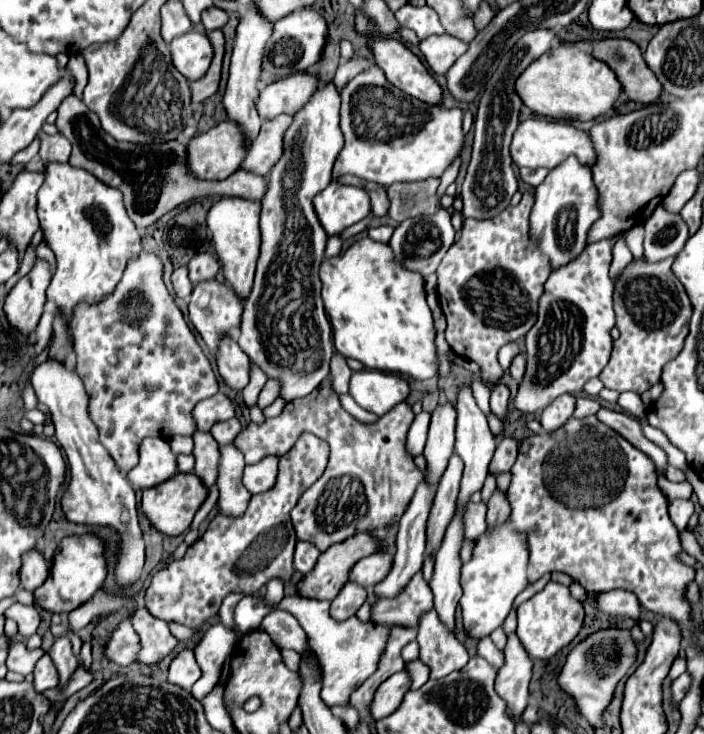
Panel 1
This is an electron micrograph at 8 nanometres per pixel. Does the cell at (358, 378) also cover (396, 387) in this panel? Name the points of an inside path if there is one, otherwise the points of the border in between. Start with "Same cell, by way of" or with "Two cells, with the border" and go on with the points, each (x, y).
Same cell, by way of (378, 382)

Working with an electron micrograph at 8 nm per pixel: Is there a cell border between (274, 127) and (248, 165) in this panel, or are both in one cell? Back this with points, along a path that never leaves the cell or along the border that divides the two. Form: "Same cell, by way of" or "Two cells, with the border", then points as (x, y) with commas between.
Same cell, by way of (262, 146)

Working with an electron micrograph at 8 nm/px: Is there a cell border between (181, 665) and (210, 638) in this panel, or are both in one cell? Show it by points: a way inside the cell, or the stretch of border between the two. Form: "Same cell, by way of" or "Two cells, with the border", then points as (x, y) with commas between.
Two cells, with the border (190, 691), (193, 688), (193, 685), (201, 678), (202, 675), (201, 668), (199, 667), (197, 660), (195, 659), (194, 651)

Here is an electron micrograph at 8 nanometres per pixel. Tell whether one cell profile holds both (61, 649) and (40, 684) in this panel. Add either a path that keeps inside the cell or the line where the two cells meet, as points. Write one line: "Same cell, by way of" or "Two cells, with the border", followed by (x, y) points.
Two cells, with the border (48, 654), (51, 656), (52, 662), (55, 664), (56, 670), (58, 671), (60, 677), (60, 683), (58, 688)

